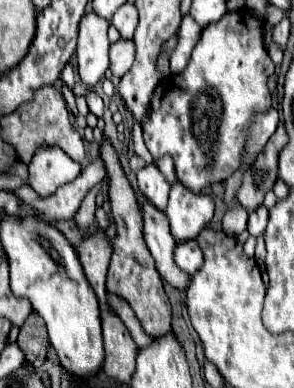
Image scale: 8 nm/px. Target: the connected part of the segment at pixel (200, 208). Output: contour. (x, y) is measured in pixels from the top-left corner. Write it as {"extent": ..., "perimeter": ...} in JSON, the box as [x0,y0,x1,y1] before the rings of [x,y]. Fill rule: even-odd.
{"extent":[165,182,215,242],"perimeter":[[[181,182],[171,186],[169,204],[165,214],[171,224],[171,234],[177,242],[193,240],[213,218],[215,204],[207,194],[195,194],[187,190]]]}

